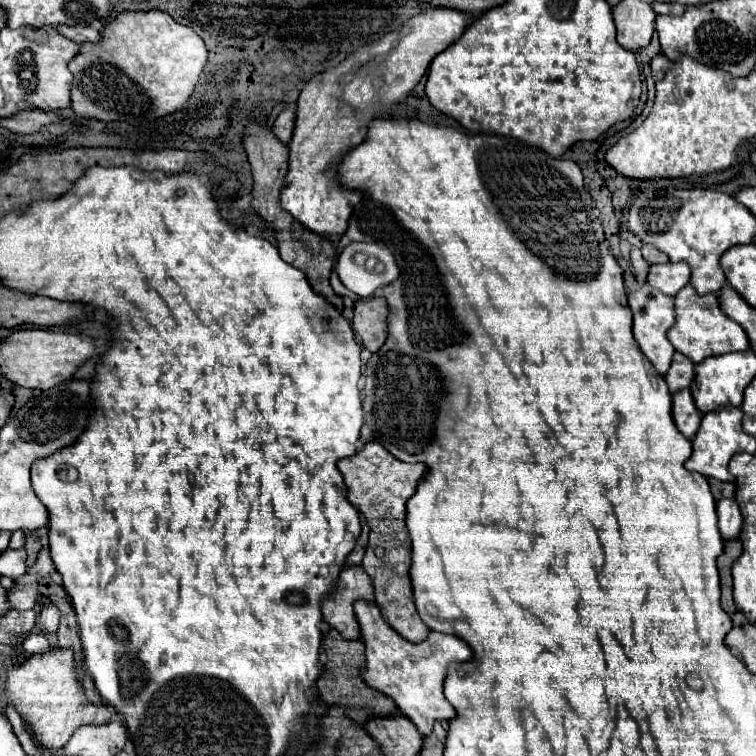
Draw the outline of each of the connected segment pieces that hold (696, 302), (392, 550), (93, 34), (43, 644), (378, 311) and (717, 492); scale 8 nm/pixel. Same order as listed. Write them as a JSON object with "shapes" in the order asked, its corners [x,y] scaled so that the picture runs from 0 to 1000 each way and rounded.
{"shapes":[[[[906,377],[893,390],[893,411],[896,411],[896,422],[893,422],[893,430],[885,435],[882,446],[885,446],[888,456],[898,467],[903,467],[909,475],[914,475],[919,483],[940,470],[956,470],[956,467],[967,467],[967,464],[991,462],[988,440],[970,422],[964,422],[959,414],[954,414],[948,388],[919,390],[919,382],[914,377]]],[[[491,583],[483,589],[480,597],[475,597],[470,604],[462,607],[451,607],[448,610],[448,620],[456,631],[456,642],[462,647],[462,663],[485,684],[488,692],[488,721],[480,737],[480,753],[491,761],[493,774],[496,774],[496,798],[504,806],[507,821],[512,821],[515,829],[520,829],[530,843],[536,843],[544,851],[557,851],[565,845],[567,840],[567,829],[557,821],[552,806],[549,806],[549,792],[546,792],[546,779],[544,779],[544,763],[541,763],[541,753],[544,753],[544,713],[541,713],[541,702],[536,694],[536,668],[538,663],[549,655],[549,647],[554,642],[554,634],[560,631],[560,626],[565,623],[565,618],[560,612],[533,612],[525,604],[520,604],[507,589]]],[[[78,33],[75,36],[86,49],[102,54],[102,57],[128,57],[134,54],[134,46],[128,38],[123,36],[89,36],[89,33]]],[[[41,837],[41,840],[36,840],[36,845],[30,848],[30,858],[36,861],[36,864],[54,864],[54,861],[65,861],[65,851],[62,851],[62,845],[54,840],[54,837]]],[[[507,393],[478,396],[470,401],[467,435],[475,451],[480,451],[478,456],[491,467],[499,467],[512,448],[512,417],[515,406]]],[[[938,634],[938,642],[940,642],[943,657],[948,663],[954,663],[956,657],[972,657],[972,642],[970,639],[956,639],[956,636],[948,636],[948,634]]]]}

